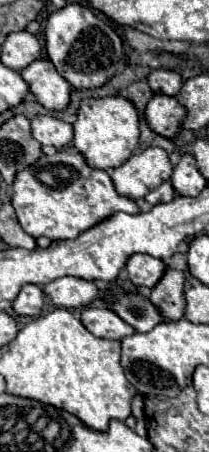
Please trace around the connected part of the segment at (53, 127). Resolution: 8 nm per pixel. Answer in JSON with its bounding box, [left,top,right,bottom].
[31,115,73,149]

